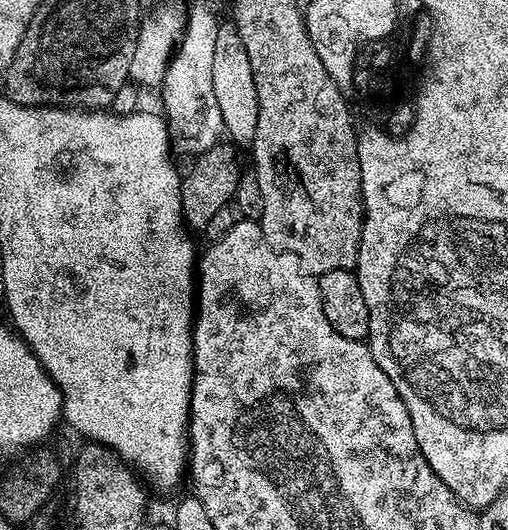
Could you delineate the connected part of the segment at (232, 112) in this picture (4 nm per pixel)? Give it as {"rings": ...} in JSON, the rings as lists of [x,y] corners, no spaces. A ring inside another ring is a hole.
{"rings":[[[231,21],[221,22],[216,29],[211,83],[215,102],[222,114],[223,130],[227,138],[239,150],[251,150],[258,123],[257,88],[254,86],[254,75],[249,56],[246,54],[246,47],[243,46],[242,39],[238,36],[236,25]]]}

